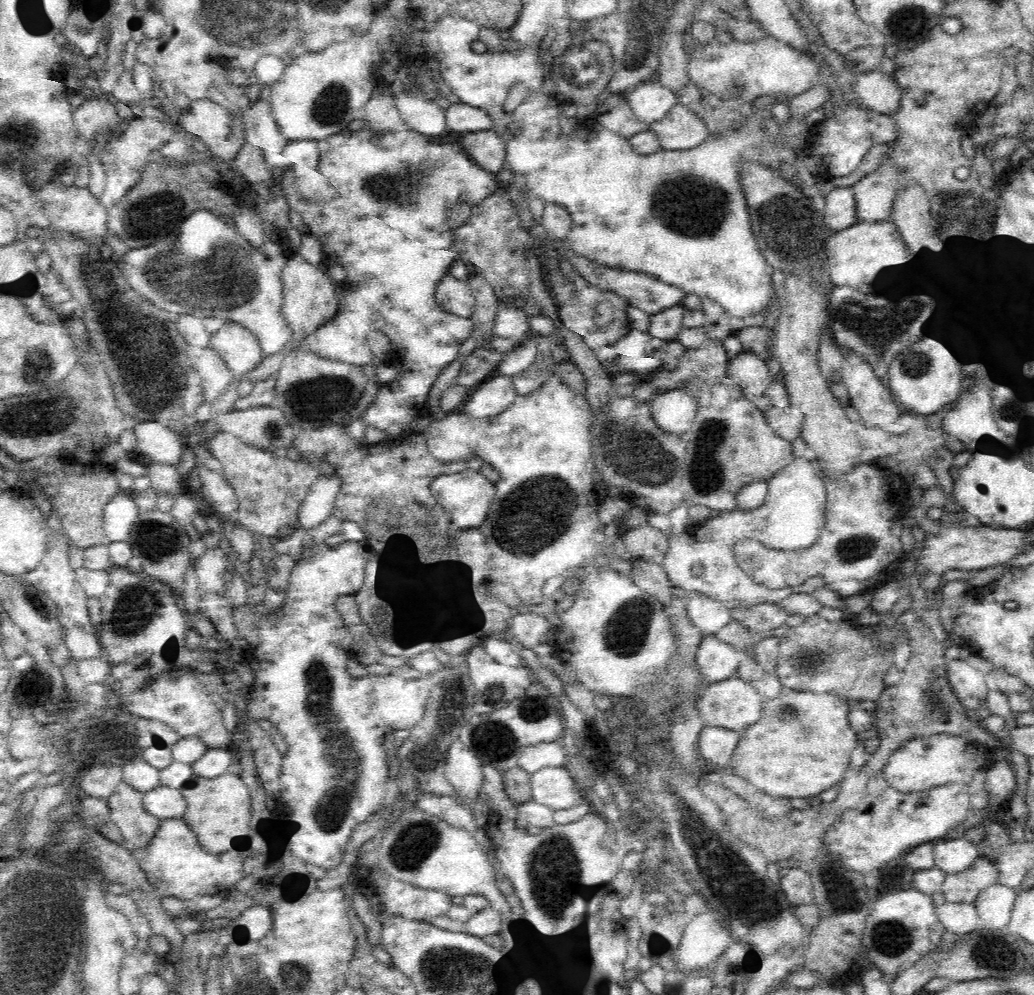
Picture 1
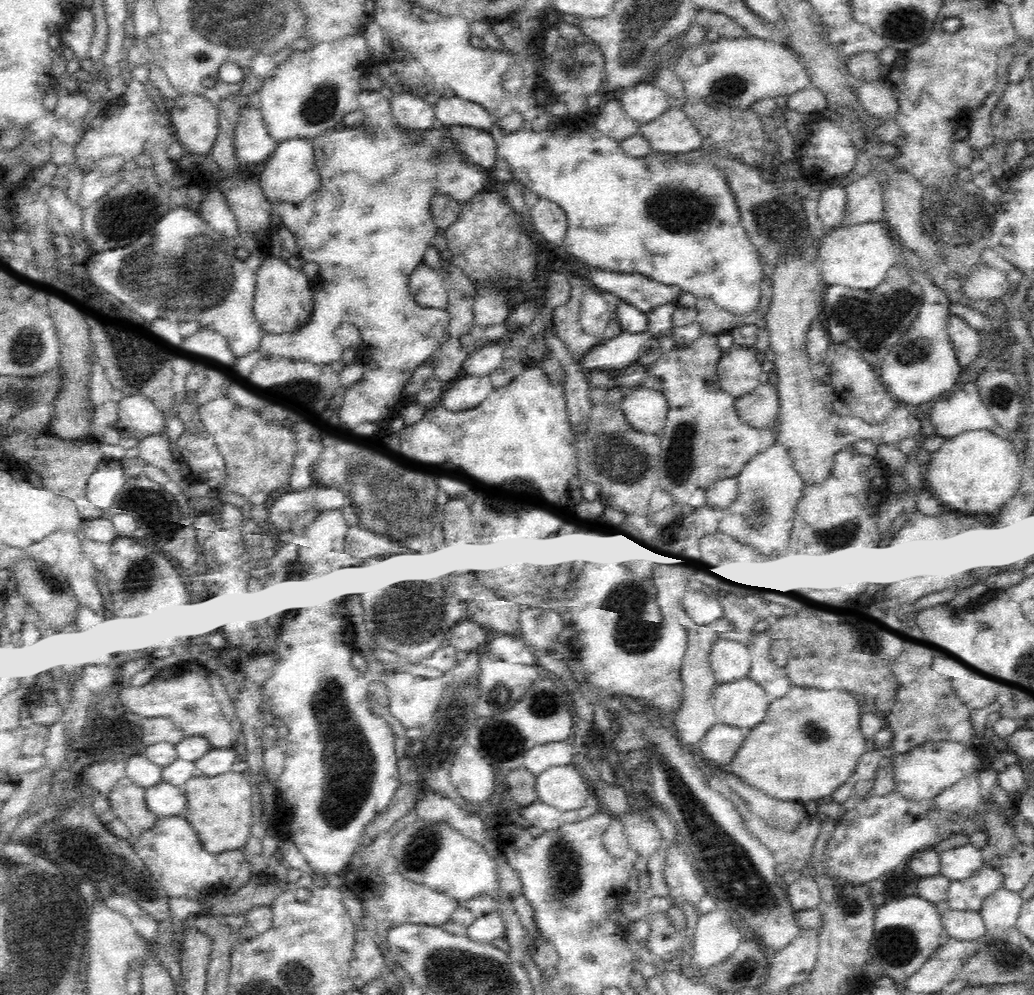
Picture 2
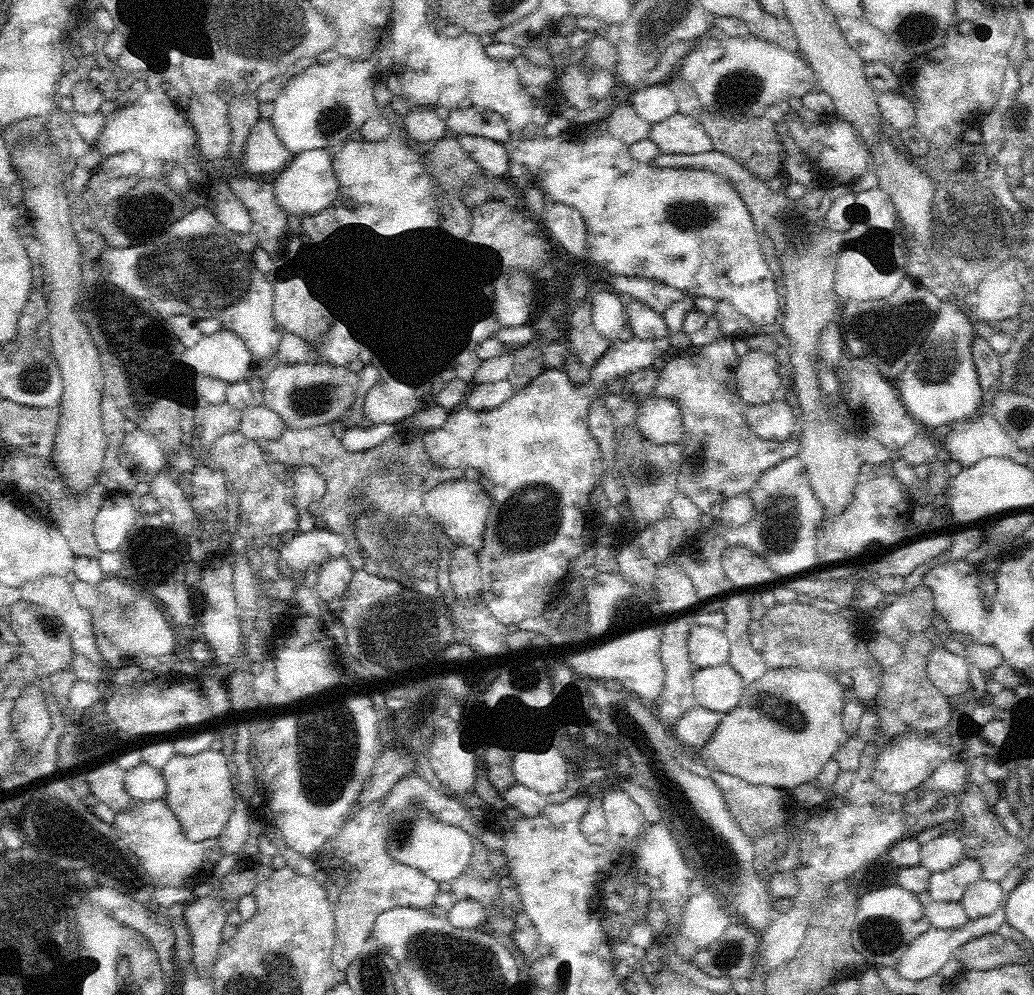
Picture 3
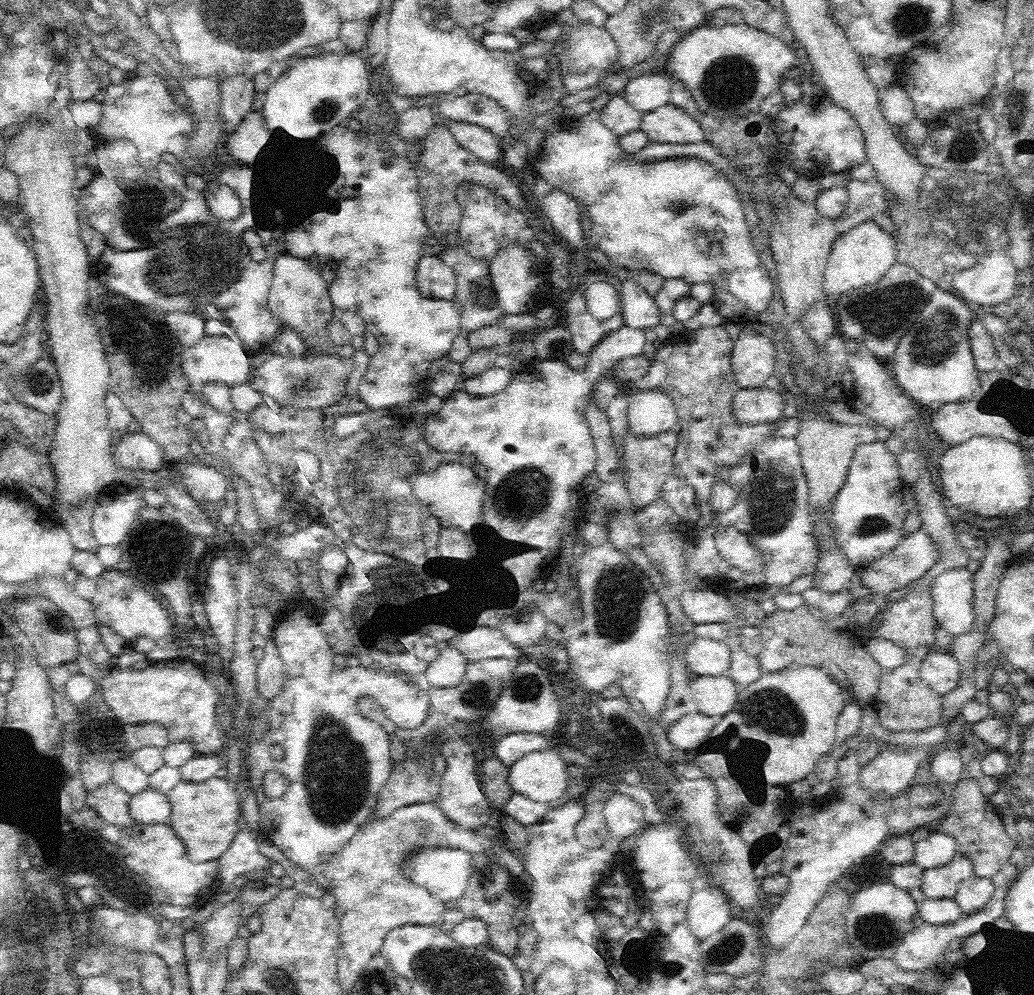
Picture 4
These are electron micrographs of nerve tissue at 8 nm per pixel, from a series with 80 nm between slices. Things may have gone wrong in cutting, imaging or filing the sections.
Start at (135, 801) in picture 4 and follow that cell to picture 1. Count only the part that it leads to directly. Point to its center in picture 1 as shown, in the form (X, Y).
(164, 803)

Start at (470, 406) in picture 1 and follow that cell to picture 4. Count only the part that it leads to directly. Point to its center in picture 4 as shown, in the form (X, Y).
(491, 382)

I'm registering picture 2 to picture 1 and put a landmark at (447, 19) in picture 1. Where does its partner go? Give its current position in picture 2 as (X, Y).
(441, 12)

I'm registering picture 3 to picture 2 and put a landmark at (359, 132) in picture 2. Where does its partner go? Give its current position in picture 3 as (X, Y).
(376, 143)

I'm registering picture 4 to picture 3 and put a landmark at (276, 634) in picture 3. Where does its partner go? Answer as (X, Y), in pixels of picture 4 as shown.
(276, 620)

